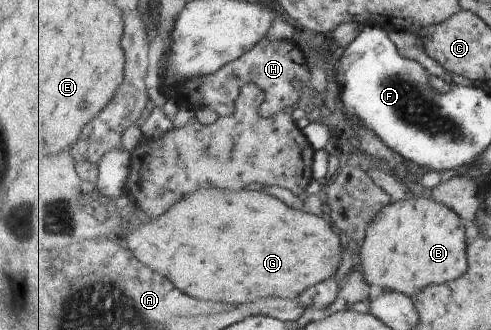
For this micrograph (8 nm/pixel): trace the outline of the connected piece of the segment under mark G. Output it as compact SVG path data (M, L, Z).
M198 189L172 205L164 215L126 229L124 240L133 254L156 273L172 279L176 287L198 299L212 299L222 303L248 303L256 297L280 295L298 297L308 287L334 277L342 261L346 239L329 216L318 216L288 207L284 201L252 189Z

